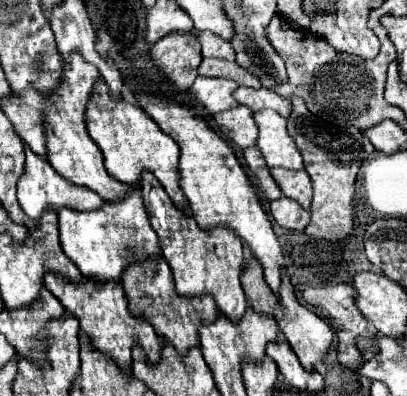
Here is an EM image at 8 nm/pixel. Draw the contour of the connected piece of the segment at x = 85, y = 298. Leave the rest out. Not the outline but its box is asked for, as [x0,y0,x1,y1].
[44,275,162,379]

